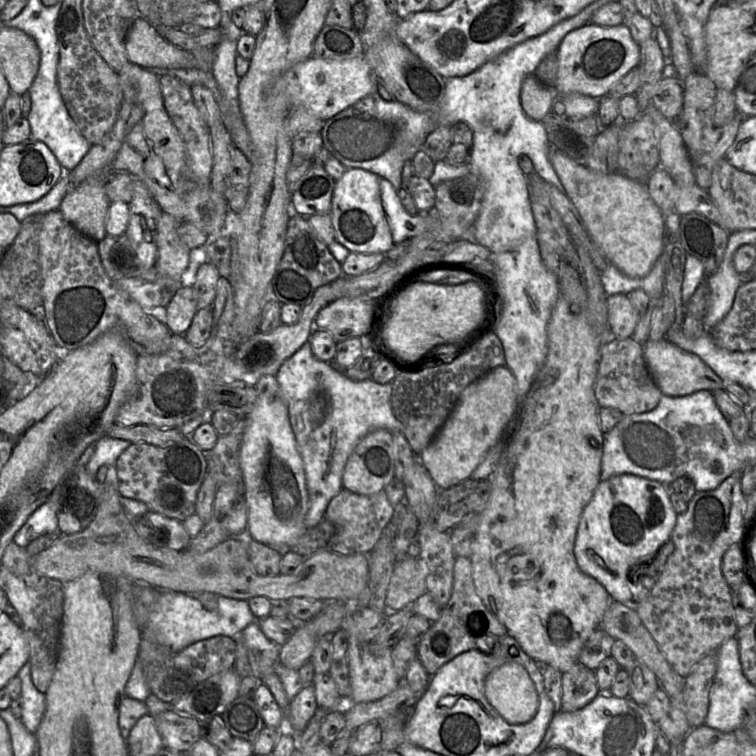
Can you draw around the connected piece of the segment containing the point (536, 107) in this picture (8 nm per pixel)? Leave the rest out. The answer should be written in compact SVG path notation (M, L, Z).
M535 73L527 75L521 85L520 101L525 115L540 121L552 112L555 91L553 86L542 83Z

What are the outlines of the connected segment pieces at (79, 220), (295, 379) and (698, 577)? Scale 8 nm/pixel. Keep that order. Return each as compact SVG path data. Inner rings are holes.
M108 172L73 186L59 210L80 232L99 242L106 238L106 218L110 206L104 182Z
M307 341L276 374L304 464L309 493L307 528L320 523L330 501L343 489L345 465L360 440L377 429L402 432L402 424L391 407L392 384L379 384L371 379L353 381L345 376L345 371L334 360L329 364L317 359Z
M742 472L733 473L714 490L697 492L687 510L677 515L670 539L675 550L659 580L640 603L634 604L660 650L682 677L726 639L737 635L732 590L722 574L722 558L741 536L745 506Z

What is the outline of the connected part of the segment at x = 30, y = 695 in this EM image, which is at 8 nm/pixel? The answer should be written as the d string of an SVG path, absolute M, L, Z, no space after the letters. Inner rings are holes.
M28 662L23 665L16 675L20 678L22 683L21 697L22 697L22 717L21 721L25 725L28 731L35 733L40 725L40 722L43 718L45 709L46 709L46 698L45 693L40 692L35 685L33 684L31 678L31 665Z

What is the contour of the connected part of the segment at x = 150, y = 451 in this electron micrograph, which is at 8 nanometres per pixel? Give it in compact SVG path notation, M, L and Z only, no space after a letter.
M186 436L169 447L132 443L117 459L122 496L145 503L148 509L184 522L196 511L197 495L207 474L208 456Z

